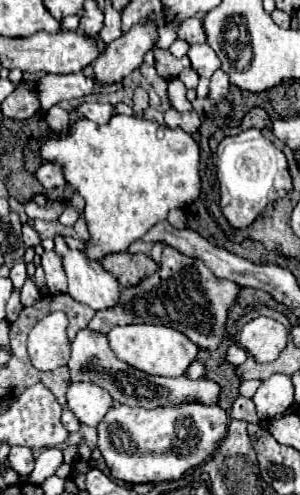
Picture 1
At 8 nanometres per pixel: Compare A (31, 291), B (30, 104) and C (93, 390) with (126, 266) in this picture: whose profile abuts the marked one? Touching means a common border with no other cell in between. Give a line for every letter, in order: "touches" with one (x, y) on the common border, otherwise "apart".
A: apart
B: apart
C: apart

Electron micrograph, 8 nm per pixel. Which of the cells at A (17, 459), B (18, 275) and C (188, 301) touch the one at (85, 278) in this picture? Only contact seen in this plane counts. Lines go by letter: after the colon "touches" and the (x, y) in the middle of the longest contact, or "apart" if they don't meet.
A: apart
B: apart
C: touches (113, 305)

